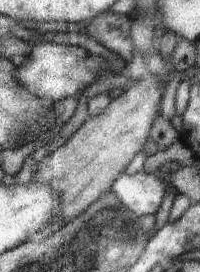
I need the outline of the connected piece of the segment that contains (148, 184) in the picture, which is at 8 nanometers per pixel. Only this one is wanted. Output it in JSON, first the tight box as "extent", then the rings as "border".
{"extent":[112,170,167,215],"border":[[[143,170],[127,175],[124,172],[112,184],[112,192],[117,200],[131,212],[141,215],[155,215],[161,207],[167,185],[153,173]]]}

